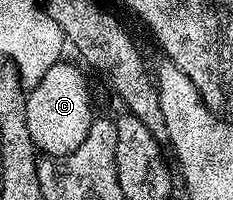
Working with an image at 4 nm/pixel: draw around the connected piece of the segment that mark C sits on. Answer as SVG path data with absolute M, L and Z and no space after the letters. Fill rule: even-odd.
M61 61L50 65L38 81L38 85L27 92L26 125L30 125L30 137L37 152L48 157L69 155L86 141L94 118L92 95L88 92L88 79L72 63Z

